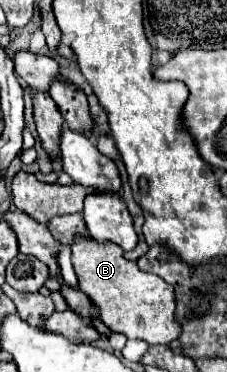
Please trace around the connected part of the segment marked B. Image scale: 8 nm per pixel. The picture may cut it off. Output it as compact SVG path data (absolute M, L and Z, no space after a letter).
M85 235L75 237L69 247L79 289L97 307L97 315L109 331L123 333L129 339L143 339L149 345L167 345L179 337L179 325L173 319L175 295L167 281L141 271L137 263L127 261L123 249L111 241L99 243Z

